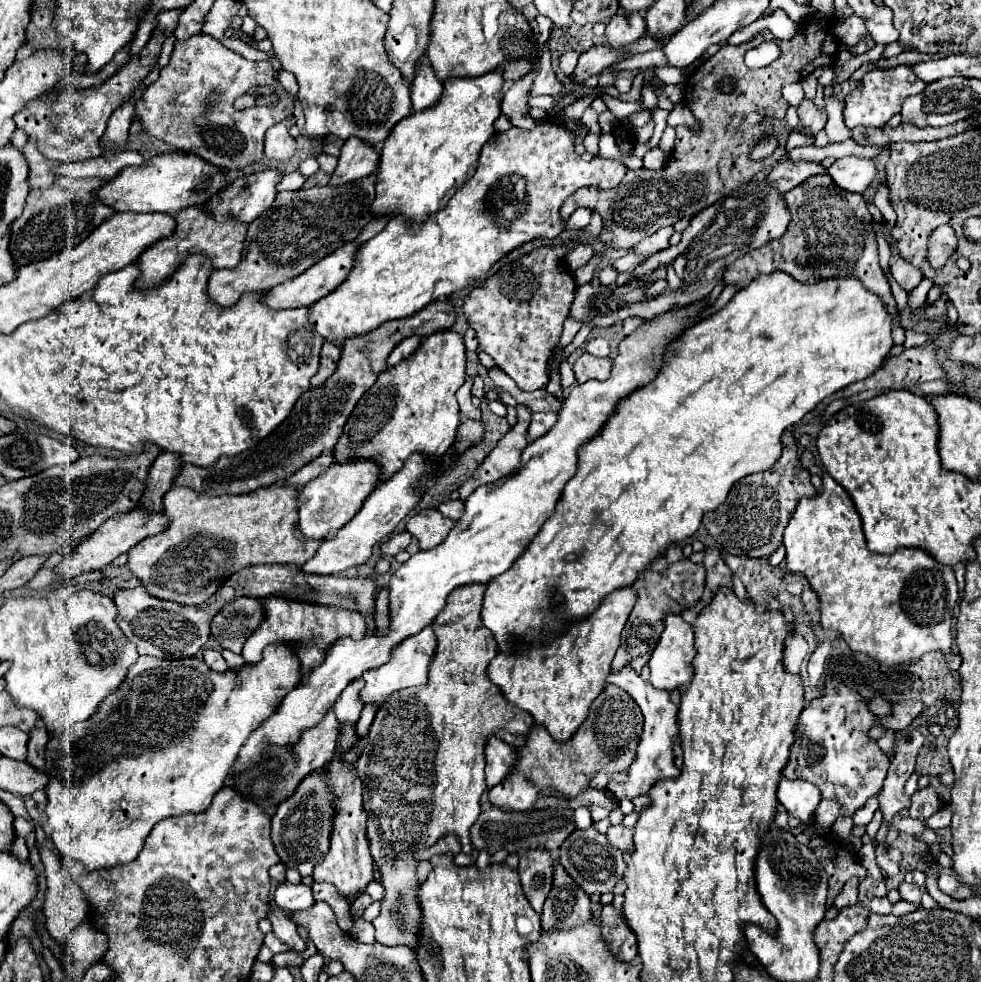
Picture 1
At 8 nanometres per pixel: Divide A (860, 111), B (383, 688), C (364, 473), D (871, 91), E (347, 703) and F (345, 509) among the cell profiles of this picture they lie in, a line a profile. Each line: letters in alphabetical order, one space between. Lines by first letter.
A D
B
C F
E

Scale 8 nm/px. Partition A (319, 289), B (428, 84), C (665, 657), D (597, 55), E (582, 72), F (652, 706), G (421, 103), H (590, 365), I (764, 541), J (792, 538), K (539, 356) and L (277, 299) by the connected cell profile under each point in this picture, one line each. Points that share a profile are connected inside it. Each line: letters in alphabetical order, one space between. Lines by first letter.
A L
B G
C
D E
F
H
I
J
K

